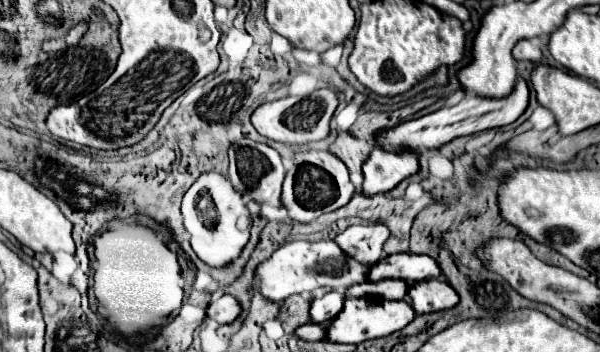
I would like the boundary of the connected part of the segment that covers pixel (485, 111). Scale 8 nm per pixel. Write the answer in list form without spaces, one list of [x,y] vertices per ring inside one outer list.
[[[517,78],[517,84],[513,88],[513,92],[509,96],[503,98],[485,98],[479,94],[471,94],[467,92],[465,98],[453,106],[453,108],[441,108],[433,114],[427,114],[423,118],[417,120],[409,120],[399,124],[393,130],[383,130],[379,134],[379,142],[385,150],[413,150],[413,152],[421,152],[423,148],[439,148],[459,136],[469,136],[481,130],[489,130],[489,128],[501,128],[507,126],[511,122],[515,122],[527,108],[529,104],[529,88],[527,82],[523,78]]]

